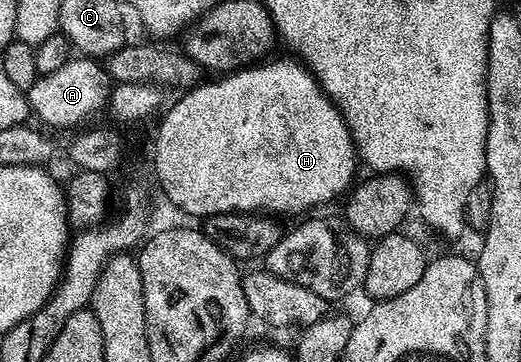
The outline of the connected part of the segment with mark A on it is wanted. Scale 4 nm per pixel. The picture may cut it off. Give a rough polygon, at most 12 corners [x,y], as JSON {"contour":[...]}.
{"contour":[[71,58],[25,93],[47,129],[105,109],[112,81],[97,59]]}

